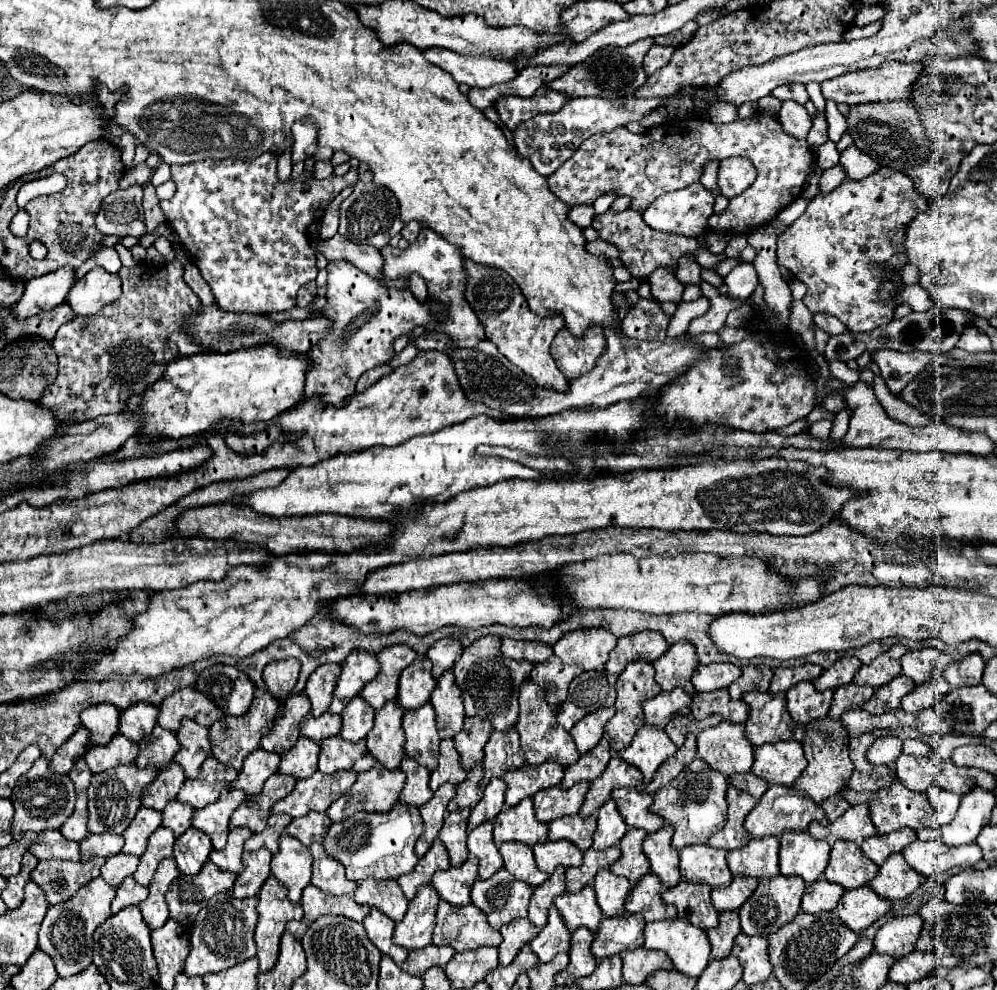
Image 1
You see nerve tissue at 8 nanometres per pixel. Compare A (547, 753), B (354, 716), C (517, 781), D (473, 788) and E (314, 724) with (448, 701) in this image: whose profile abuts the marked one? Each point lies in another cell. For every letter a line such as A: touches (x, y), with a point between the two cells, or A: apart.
A: apart
B: apart
C: apart
D: apart
E: apart

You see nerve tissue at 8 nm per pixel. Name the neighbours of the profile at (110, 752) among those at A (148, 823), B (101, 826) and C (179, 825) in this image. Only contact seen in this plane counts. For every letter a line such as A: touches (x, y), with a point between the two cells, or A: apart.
A: apart
B: touches (113, 767)
C: apart

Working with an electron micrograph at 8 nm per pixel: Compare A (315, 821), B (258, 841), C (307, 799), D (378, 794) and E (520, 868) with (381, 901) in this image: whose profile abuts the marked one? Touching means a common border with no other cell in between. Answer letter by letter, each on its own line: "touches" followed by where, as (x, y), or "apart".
A: apart
B: apart
C: apart
D: apart
E: apart

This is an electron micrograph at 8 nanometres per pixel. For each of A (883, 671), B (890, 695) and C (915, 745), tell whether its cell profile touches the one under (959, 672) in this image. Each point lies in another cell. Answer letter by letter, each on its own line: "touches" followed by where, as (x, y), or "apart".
A: apart
B: apart
C: apart

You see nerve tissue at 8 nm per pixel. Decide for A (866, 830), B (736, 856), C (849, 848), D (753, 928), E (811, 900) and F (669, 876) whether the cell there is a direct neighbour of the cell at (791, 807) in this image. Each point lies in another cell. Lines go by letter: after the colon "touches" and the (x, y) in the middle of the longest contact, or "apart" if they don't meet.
A: touches (819, 823)
B: touches (765, 835)
C: apart
D: apart
E: apart
F: apart

